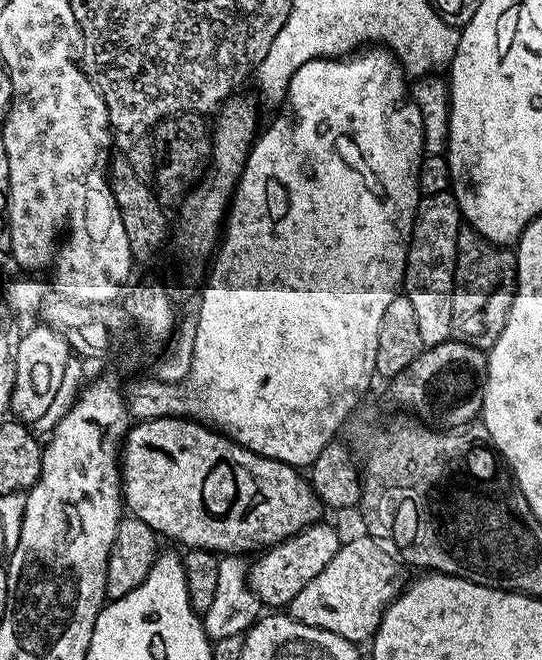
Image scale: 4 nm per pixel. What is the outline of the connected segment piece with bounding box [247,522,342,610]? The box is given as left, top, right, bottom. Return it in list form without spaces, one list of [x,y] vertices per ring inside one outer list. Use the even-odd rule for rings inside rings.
[[[317,522],[303,528],[296,536],[286,538],[281,544],[274,544],[271,548],[261,551],[257,555],[260,557],[254,562],[251,561],[247,569],[248,585],[252,588],[253,594],[260,599],[261,605],[268,607],[269,604],[272,607],[269,609],[272,610],[283,609],[296,597],[298,590],[302,590],[302,586],[314,582],[314,578],[318,578],[318,574],[326,570],[330,558],[338,554],[342,536],[324,523]]]

